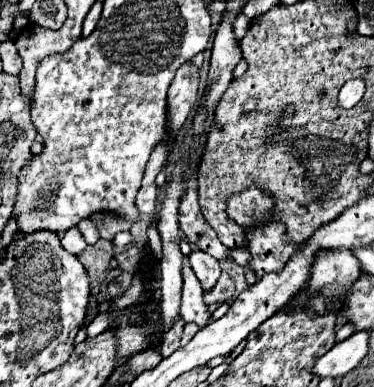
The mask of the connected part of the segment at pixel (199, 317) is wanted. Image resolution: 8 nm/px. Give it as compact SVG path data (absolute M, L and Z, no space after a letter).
M184 258L182 264L182 276L184 276L184 286L182 286L182 306L180 306L180 314L184 318L184 322L192 322L200 328L204 328L206 324L210 324L210 310L202 300L202 286L198 282L198 278L194 276L188 258Z

